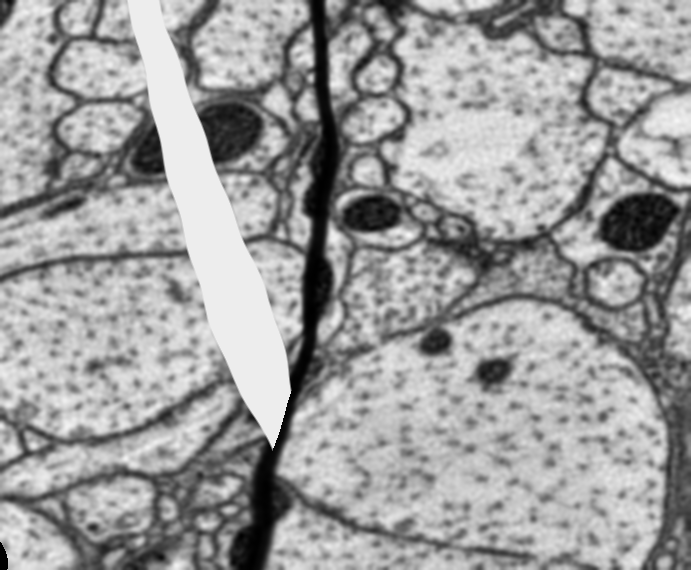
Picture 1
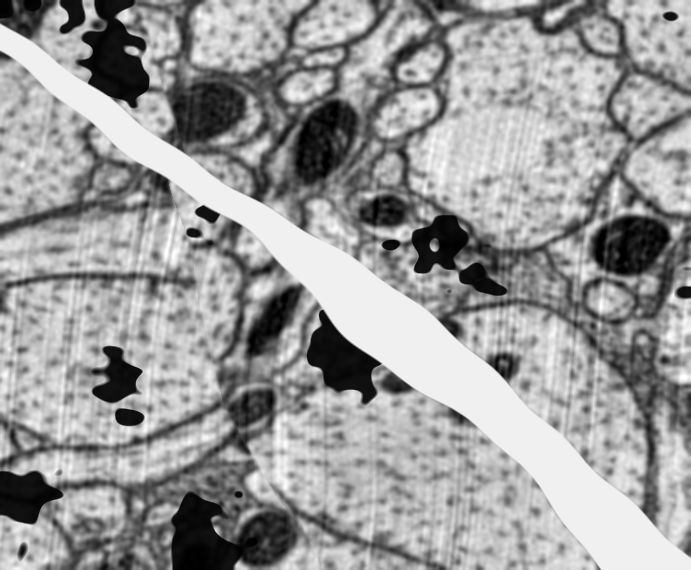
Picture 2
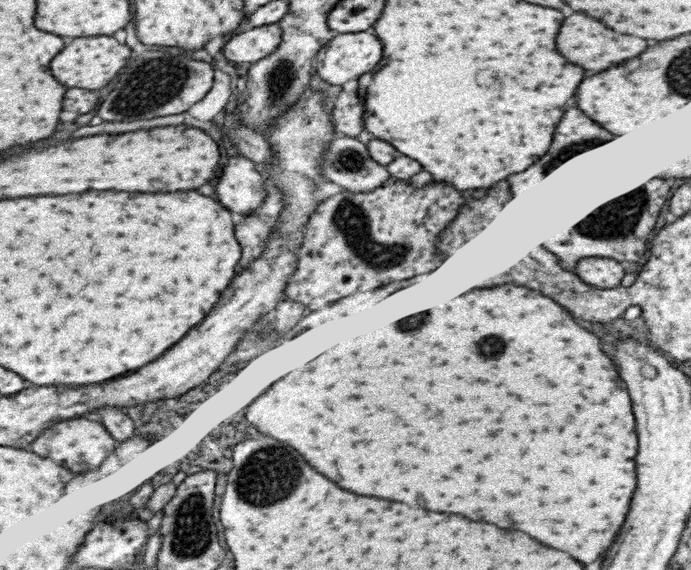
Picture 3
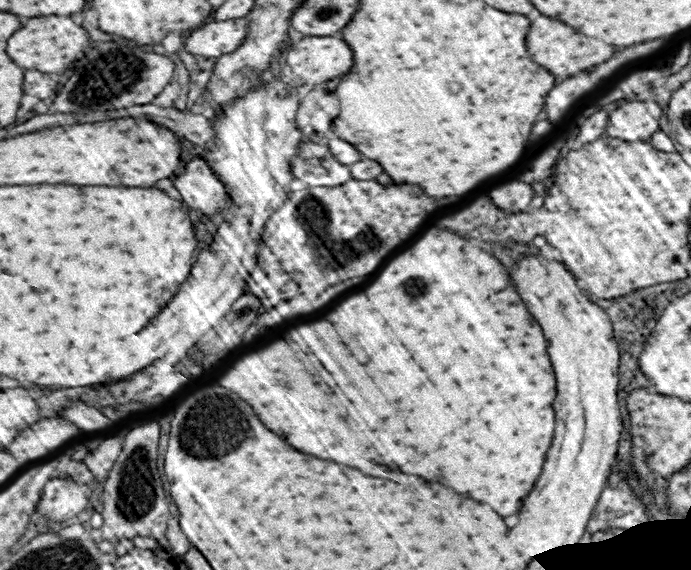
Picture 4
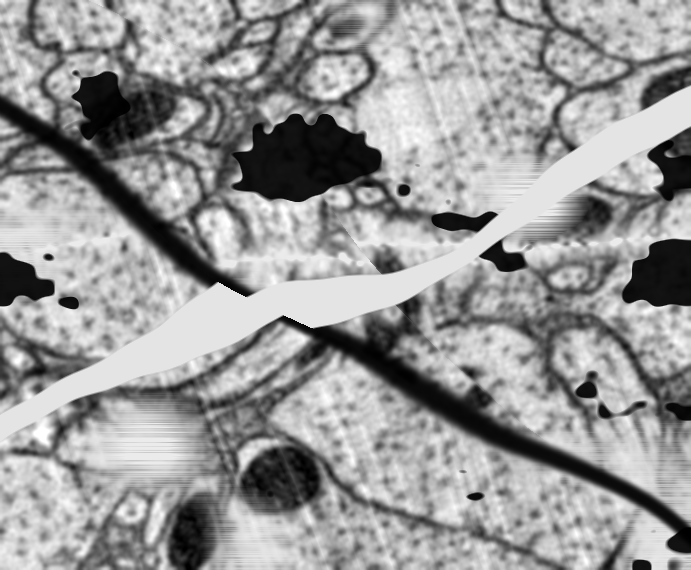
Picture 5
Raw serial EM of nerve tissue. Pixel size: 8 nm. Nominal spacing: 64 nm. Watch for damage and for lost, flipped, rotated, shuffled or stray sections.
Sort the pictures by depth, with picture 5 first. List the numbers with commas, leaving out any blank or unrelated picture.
5, 4, 3, 2, 1

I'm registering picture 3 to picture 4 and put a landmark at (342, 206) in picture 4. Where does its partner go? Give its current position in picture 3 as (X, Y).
(384, 208)

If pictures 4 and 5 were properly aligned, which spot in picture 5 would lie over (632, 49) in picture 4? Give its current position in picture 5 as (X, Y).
(645, 66)

